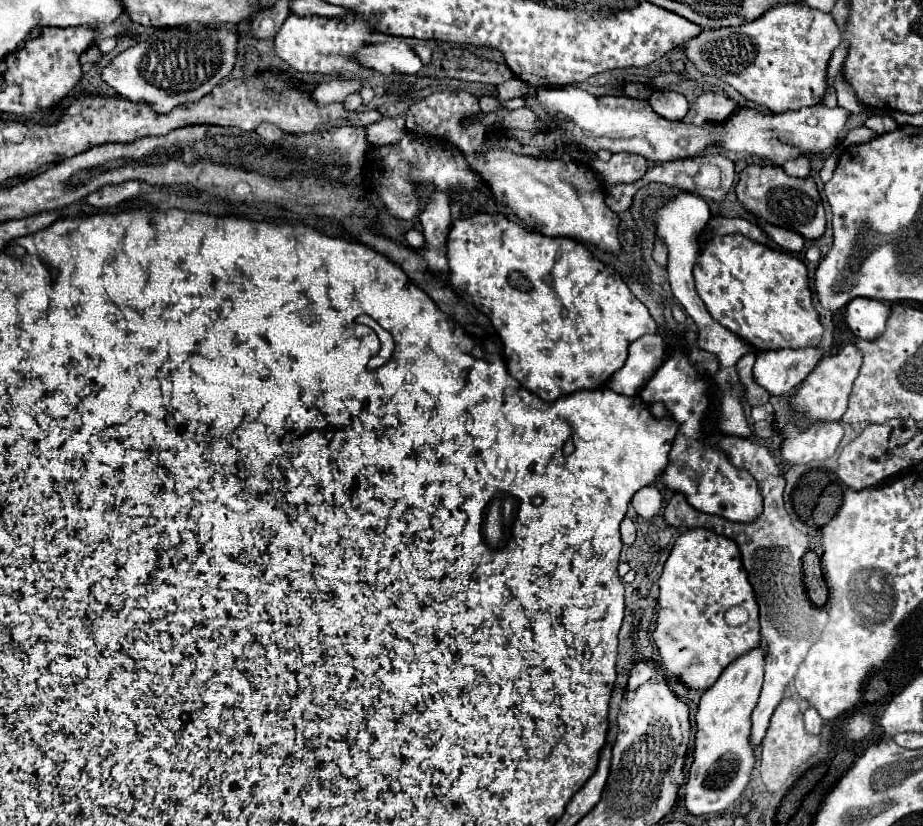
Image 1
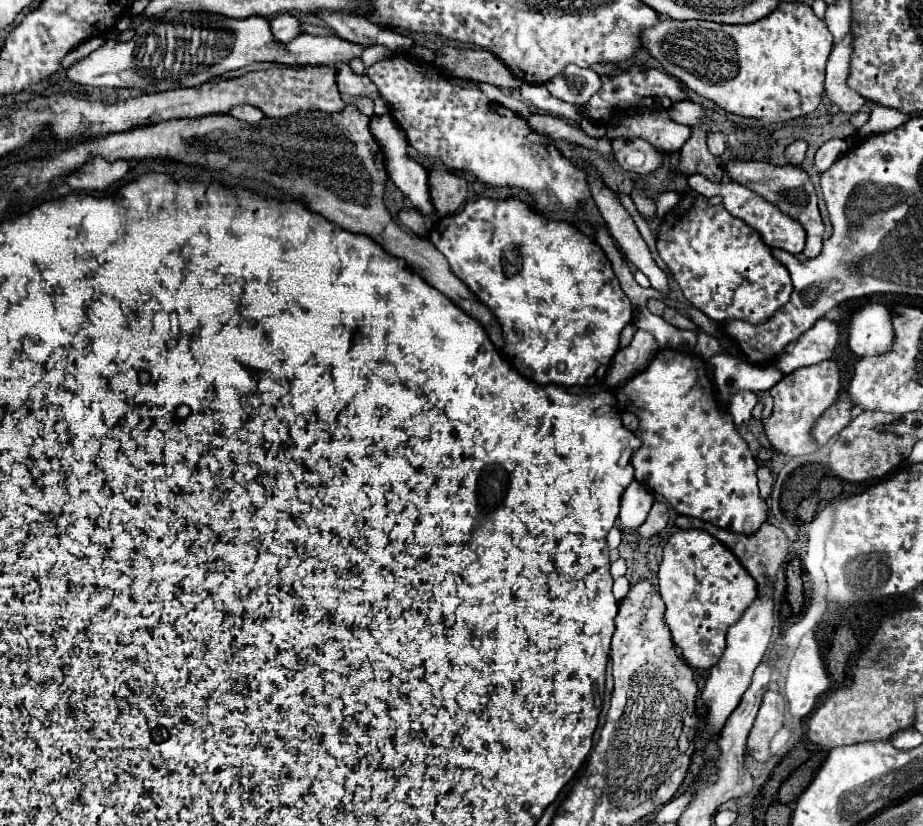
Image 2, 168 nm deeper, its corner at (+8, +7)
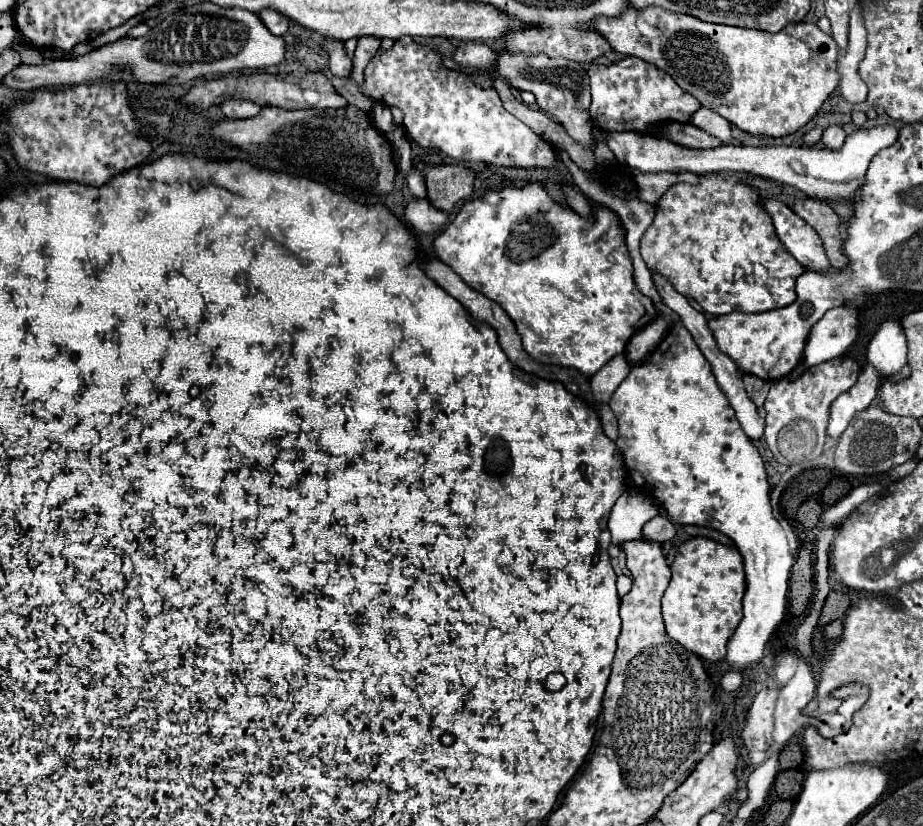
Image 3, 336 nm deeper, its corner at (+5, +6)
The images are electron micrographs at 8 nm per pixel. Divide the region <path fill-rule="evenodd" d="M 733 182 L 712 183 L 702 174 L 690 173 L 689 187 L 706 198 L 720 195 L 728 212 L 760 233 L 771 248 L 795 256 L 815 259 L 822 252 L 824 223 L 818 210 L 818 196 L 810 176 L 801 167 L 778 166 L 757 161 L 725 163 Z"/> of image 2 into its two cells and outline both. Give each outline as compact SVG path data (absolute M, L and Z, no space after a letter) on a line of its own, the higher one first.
M730 161L725 163L729 177L735 183L740 183L752 189L766 201L776 205L786 215L792 217L804 226L807 233L803 258L815 259L822 252L824 240L824 223L818 210L818 196L810 176L801 167L789 165L778 166L757 161Z
M690 173L689 184L691 190L705 195L706 198L720 195L723 200L723 205L728 209L728 212L735 217L739 217L746 224L750 225L752 229L758 231L766 245L802 257L807 239L804 226L795 219L792 219L792 217L786 215L776 205L766 201L764 197L755 193L752 189L748 189L748 187L744 187L744 185L735 182L712 183L707 177L703 177L702 174L697 173Z

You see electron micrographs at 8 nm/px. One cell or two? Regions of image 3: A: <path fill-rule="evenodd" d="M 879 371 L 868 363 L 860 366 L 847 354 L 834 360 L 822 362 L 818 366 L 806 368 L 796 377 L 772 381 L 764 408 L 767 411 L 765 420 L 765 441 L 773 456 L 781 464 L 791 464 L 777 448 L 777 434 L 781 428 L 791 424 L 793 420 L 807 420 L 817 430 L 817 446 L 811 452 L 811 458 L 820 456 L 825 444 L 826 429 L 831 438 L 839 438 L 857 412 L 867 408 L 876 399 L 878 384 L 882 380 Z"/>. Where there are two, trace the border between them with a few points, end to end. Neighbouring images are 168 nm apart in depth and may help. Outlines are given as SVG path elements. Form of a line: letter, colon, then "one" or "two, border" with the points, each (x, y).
A: two, border (862, 366), (852, 386), (843, 391), (829, 405), (826, 428)

